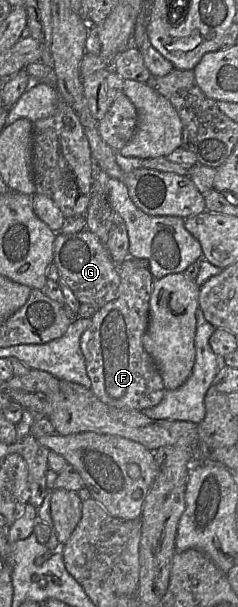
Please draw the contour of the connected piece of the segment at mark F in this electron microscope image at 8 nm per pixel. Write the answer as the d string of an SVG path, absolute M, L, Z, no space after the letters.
M128 257L115 264L120 276L117 296L95 312L91 325L81 335L80 348L91 380L90 389L96 397L112 407L142 411L158 405L166 391L158 367L142 343L155 278L148 268L138 266Z

